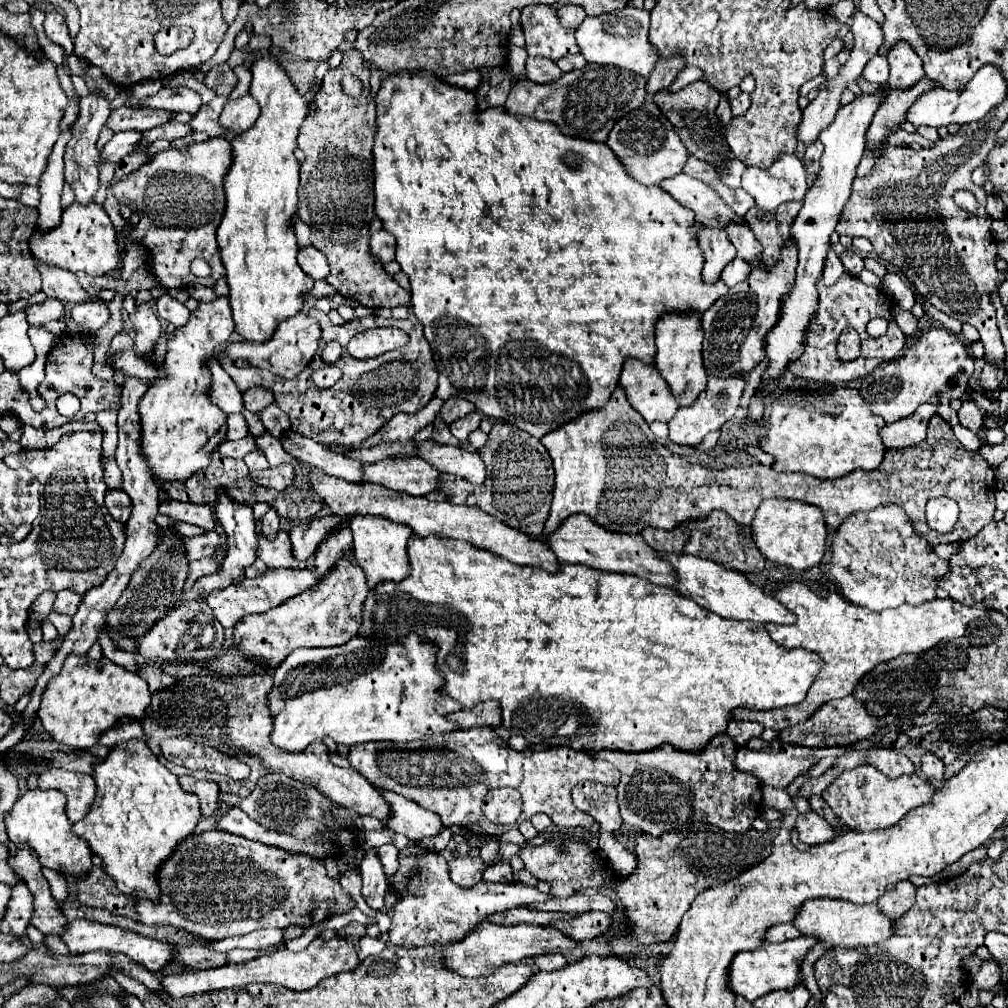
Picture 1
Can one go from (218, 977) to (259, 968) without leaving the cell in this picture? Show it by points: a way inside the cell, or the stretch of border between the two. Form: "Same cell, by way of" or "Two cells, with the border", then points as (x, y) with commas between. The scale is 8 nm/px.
Same cell, by way of (240, 977)

